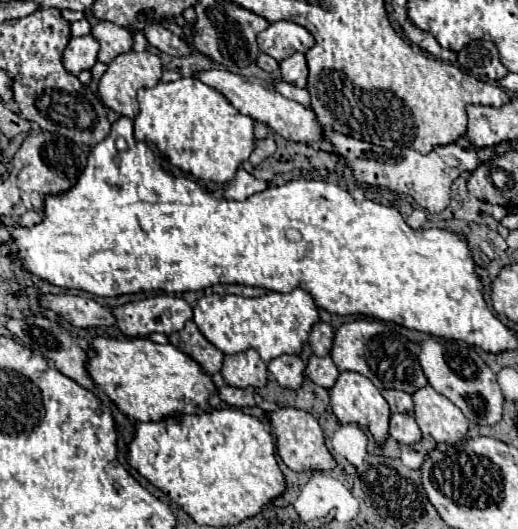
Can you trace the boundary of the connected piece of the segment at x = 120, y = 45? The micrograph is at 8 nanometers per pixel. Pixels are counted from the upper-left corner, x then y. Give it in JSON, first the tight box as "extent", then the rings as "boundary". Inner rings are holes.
{"extent":[91,21,133,63],"boundary":[[[99,21],[95,23],[93,31],[91,31],[101,49],[99,49],[99,61],[103,63],[111,63],[117,55],[121,53],[129,53],[133,47],[133,37],[127,29],[123,29],[121,25],[115,25],[111,21]]]}

